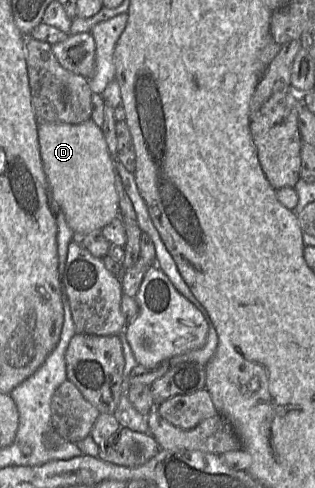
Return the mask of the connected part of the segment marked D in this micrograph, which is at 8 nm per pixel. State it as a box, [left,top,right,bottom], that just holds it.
[39,119,119,233]

